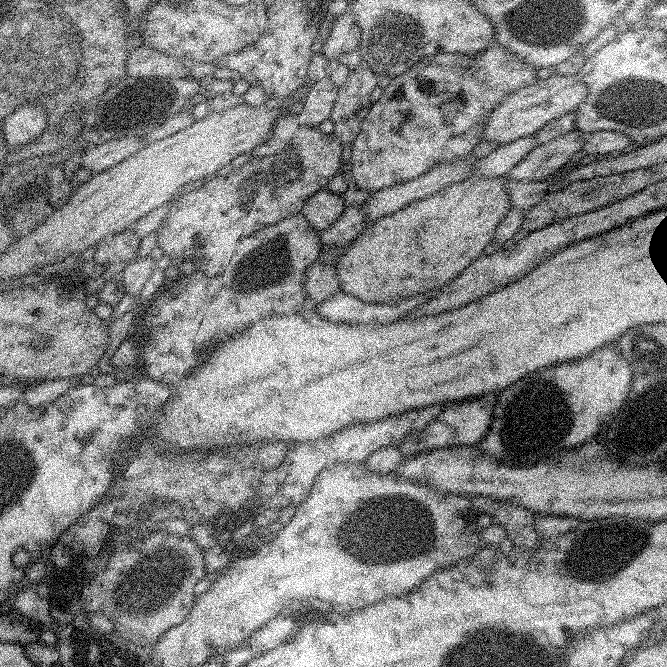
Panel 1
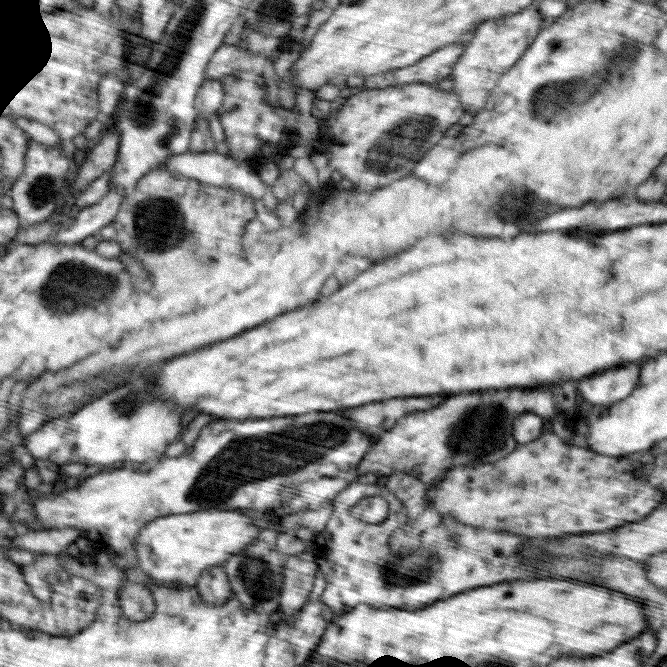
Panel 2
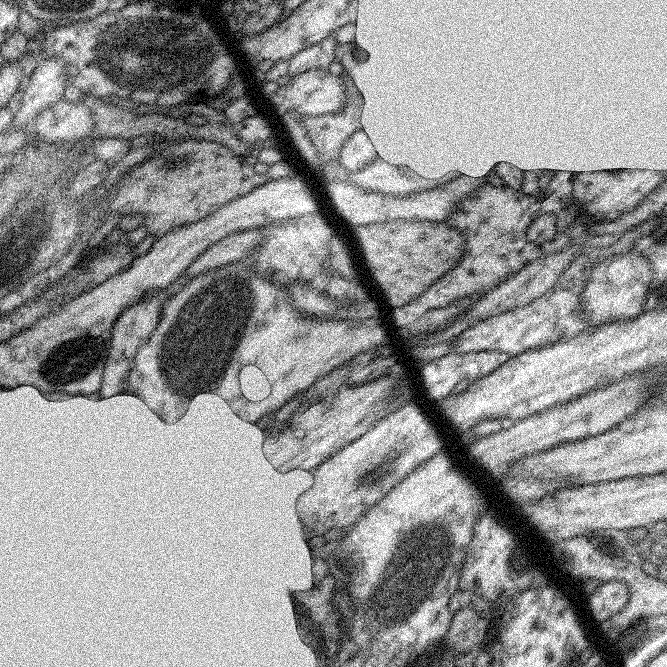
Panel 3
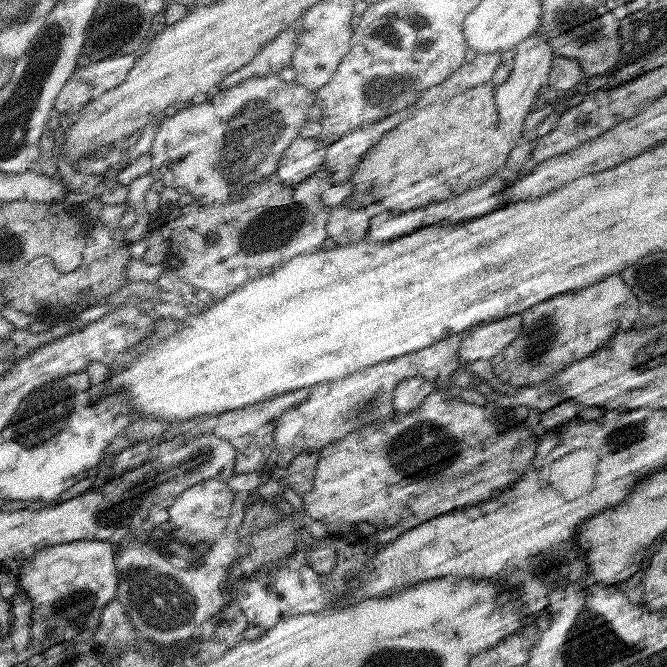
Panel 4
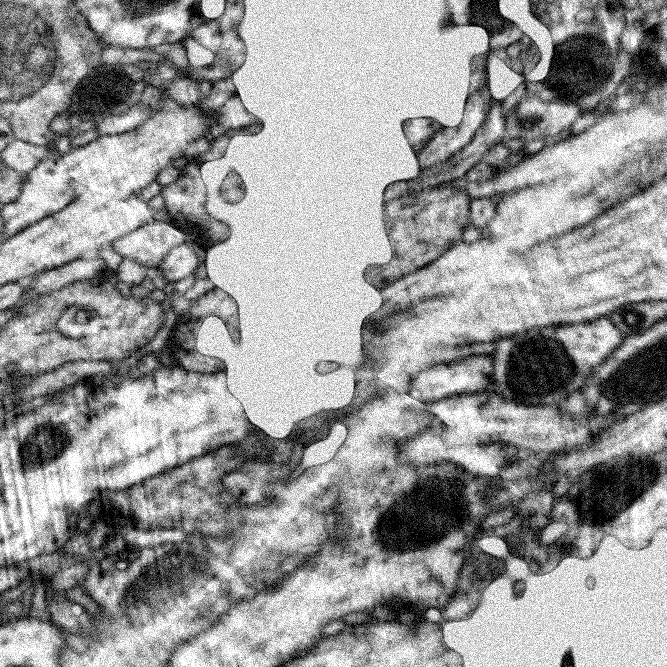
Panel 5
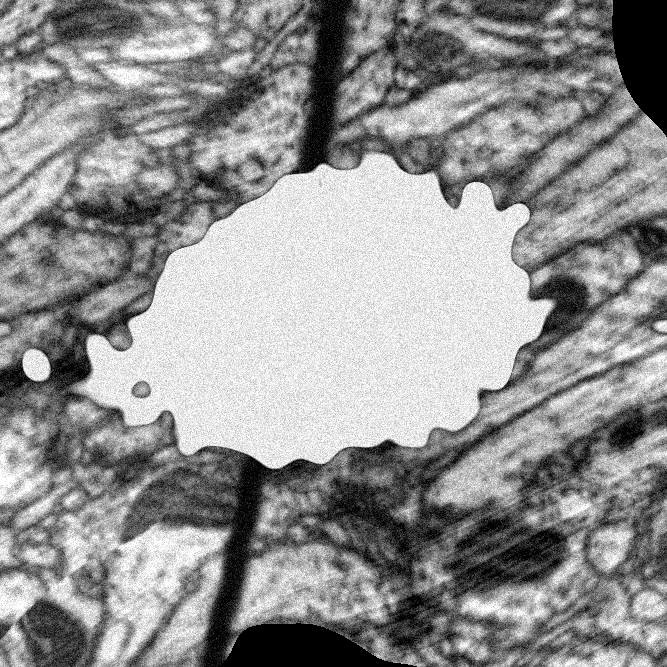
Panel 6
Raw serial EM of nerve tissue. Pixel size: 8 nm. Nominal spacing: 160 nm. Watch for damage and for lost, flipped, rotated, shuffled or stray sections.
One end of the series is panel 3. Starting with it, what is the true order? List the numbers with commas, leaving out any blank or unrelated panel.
3, 6, 5, 1, 4, 2

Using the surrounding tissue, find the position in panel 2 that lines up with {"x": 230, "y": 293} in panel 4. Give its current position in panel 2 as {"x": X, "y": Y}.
{"x": 367, "y": 272}

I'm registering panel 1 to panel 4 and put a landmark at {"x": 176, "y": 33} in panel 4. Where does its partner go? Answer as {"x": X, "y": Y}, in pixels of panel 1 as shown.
{"x": 209, "y": 116}

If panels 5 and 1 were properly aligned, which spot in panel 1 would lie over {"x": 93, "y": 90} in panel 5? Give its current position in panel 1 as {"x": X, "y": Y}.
{"x": 127, "y": 103}

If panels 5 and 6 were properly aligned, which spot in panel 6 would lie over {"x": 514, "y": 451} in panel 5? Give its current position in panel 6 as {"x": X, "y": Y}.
{"x": 514, "y": 404}

